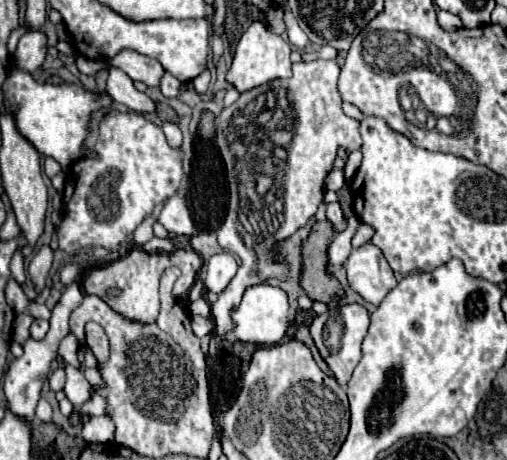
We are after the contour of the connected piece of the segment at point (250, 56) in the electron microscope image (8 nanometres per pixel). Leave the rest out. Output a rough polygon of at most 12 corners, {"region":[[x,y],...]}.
{"region":[[256,20],[226,78],[240,92],[288,78],[290,42]]}

